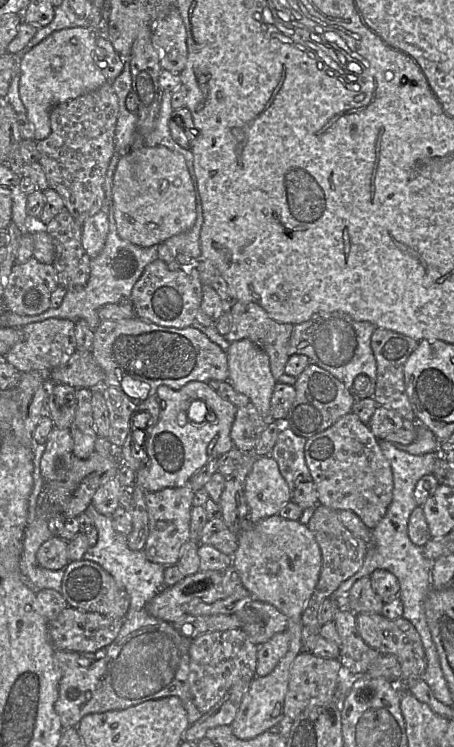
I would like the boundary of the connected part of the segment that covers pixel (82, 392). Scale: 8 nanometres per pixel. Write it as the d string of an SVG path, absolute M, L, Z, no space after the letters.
M78 388L76 392L77 407L74 419L69 428L73 440L73 455L87 459L95 452L95 441L98 437L91 407L93 389Z

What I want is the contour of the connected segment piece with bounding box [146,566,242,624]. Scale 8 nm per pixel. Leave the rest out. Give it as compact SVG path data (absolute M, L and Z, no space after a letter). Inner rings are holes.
M232 566L221 571L199 571L158 593L147 604L146 610L151 616L172 624L179 618L188 615L188 610L195 605L199 603L210 604L225 599L240 585L242 585L241 578Z

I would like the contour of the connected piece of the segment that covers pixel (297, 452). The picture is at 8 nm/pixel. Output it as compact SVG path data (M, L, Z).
M287 427L279 433L270 453L270 456L278 463L280 473L291 491L295 490L300 483L312 480L305 461L306 441L306 438L295 435Z

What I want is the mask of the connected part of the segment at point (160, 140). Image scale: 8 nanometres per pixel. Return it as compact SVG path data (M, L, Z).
M163 91L162 102L160 110L155 121L155 127L153 131L145 140L145 146L154 147L154 146L165 146L171 151L182 155L186 161L189 174L191 176L195 196L196 196L196 208L203 208L202 201L200 199L197 178L195 176L195 170L193 165L193 154L190 149L185 149L178 145L172 138L169 122L173 114L173 108L171 106L171 93Z

